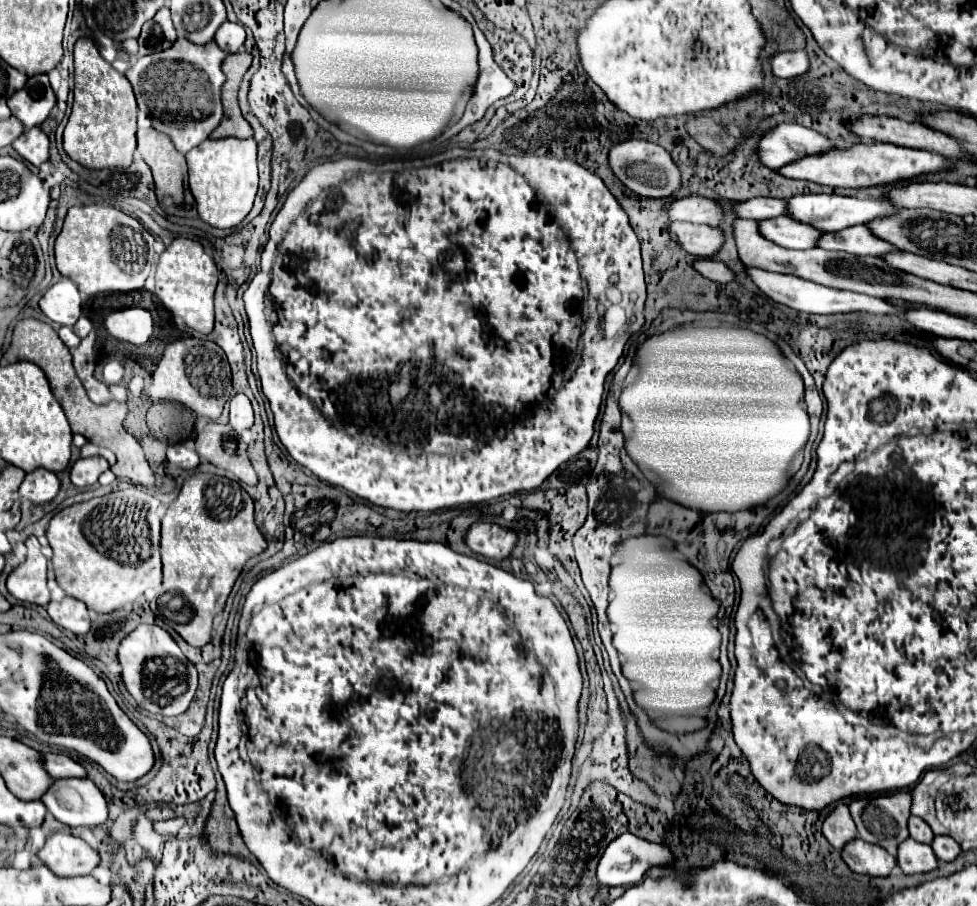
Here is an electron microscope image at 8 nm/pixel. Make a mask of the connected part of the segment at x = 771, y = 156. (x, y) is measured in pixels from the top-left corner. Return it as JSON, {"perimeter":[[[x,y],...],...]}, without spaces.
{"perimeter":[[[779,123],[775,129],[765,131],[757,143],[757,157],[765,167],[779,169],[795,159],[805,155],[829,151],[833,145],[829,139],[819,135],[813,129],[807,129],[797,123]]]}

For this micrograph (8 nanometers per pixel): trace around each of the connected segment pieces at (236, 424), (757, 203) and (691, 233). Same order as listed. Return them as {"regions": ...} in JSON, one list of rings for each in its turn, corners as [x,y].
{"regions":[[[[237,393],[229,401],[229,425],[235,431],[245,431],[253,425],[253,407],[243,393]]],[[[757,197],[757,199],[735,203],[733,213],[741,219],[767,219],[767,217],[785,215],[785,205],[787,205],[785,199]]],[[[669,223],[667,233],[673,241],[681,245],[687,253],[695,257],[711,257],[723,245],[723,237],[719,229],[709,225],[693,225],[693,223]]]]}

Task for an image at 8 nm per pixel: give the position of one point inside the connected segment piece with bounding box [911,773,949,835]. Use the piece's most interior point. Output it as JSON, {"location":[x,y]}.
{"location":[924,793]}

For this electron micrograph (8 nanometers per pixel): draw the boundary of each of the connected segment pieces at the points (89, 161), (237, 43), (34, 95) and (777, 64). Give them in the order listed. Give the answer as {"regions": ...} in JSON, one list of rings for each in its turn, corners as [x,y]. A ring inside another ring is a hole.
{"regions":[[[[83,37],[75,43],[75,101],[71,109],[71,117],[67,121],[65,133],[63,133],[63,149],[65,153],[81,163],[87,169],[107,169],[107,167],[129,167],[133,161],[135,151],[135,133],[137,133],[137,99],[133,95],[131,83],[123,73],[117,71],[117,66],[131,66],[130,60],[138,53],[138,37],[129,37],[125,41],[117,43],[117,57],[113,63],[105,61],[99,55],[97,45],[93,39]]],[[[225,21],[221,25],[221,31],[217,31],[217,35],[215,35],[215,41],[223,51],[237,53],[239,47],[243,47],[243,43],[245,43],[245,29],[239,23]]],[[[47,75],[29,77],[25,87],[9,97],[9,109],[25,125],[25,129],[41,125],[49,117],[53,105],[55,93]]],[[[805,51],[777,53],[769,59],[769,63],[775,77],[797,77],[809,69],[809,59]]]]}

